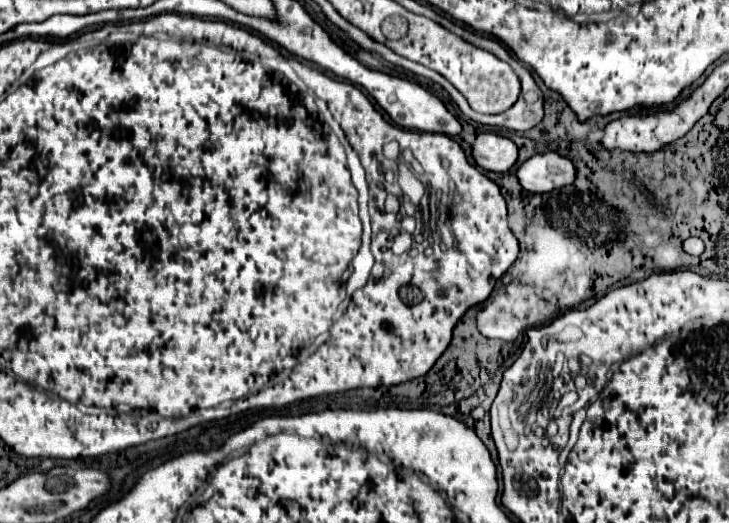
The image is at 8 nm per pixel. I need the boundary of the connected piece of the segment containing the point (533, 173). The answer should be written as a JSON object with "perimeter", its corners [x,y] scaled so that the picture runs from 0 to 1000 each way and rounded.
{"perimeter":[[[764,291],[734,294],[709,325],[715,356],[734,371],[781,356],[783,348],[789,348],[789,333],[791,325],[786,310]]]}

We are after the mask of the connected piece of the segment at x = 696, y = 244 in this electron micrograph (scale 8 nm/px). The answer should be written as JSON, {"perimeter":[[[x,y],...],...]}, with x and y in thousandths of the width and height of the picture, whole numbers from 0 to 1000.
{"perimeter":[[[945,453],[937,463],[937,476],[951,489],[960,489],[967,478],[966,463],[957,453]]]}

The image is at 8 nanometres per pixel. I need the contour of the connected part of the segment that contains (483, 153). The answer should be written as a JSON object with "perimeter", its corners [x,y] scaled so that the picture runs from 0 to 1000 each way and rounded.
{"perimeter":[[[663,252],[654,256],[649,275],[649,302],[657,321],[674,329],[698,329],[709,310],[709,279],[704,268]]]}

